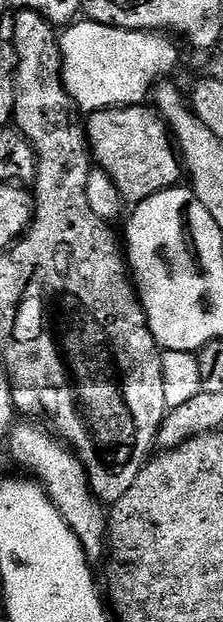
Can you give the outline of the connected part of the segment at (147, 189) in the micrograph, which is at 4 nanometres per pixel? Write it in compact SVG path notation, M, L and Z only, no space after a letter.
M129 104L126 108L105 108L89 113L85 121L86 139L90 142L90 155L93 163L109 174L120 190L123 201L131 205L146 200L152 194L160 194L165 188L173 188L183 179L184 164L180 153L172 143L172 133L165 120L153 107Z

